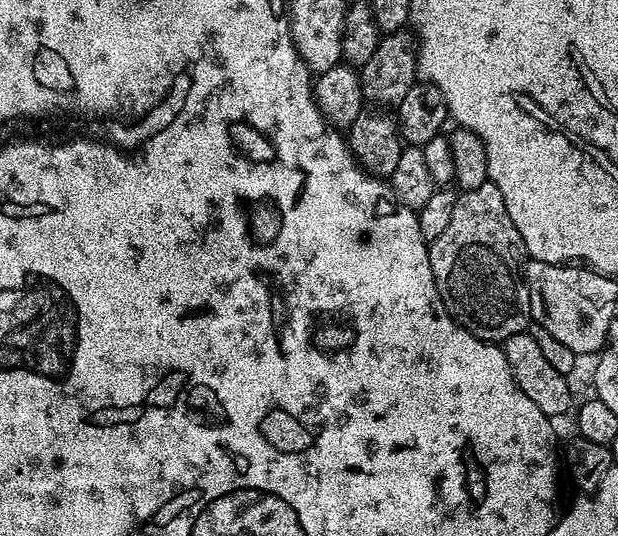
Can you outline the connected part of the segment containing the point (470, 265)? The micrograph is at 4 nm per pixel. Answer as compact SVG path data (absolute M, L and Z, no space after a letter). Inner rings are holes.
M489 182L469 192L461 191L457 195L454 214L448 227L437 240L429 243L428 257L434 282L438 286L438 294L446 310L457 324L470 330L470 334L474 334L480 340L502 342L529 327L532 311L528 282L524 278L526 249L522 242L522 234L518 234L518 226L510 222L506 202L502 202L502 190L498 190L498 186Z

